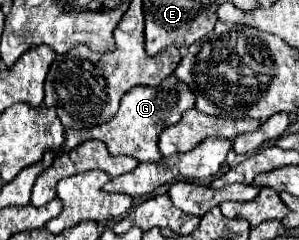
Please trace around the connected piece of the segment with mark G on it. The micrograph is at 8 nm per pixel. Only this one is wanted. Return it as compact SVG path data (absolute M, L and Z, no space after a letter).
M169 76L167 80L163 80L157 88L135 86L123 96L119 114L115 114L115 118L111 118L111 122L105 122L103 126L95 126L95 128L83 128L83 130L69 128L63 148L69 152L75 146L79 146L81 142L97 138L107 144L107 150L113 156L127 154L127 156L137 158L139 162L159 162L161 152L159 152L157 142L159 142L161 130L167 126L175 126L181 120L183 112L193 106L195 106L195 94L189 90L189 86L185 82L177 80L175 76Z

